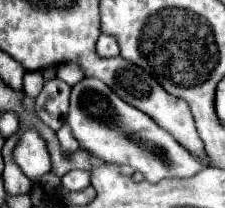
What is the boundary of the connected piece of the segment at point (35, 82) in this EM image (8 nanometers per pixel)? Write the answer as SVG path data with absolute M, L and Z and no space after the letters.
M27 72L25 74L25 80L23 80L23 90L29 98L37 98L37 94L41 92L41 86L43 86L43 76L41 72Z

